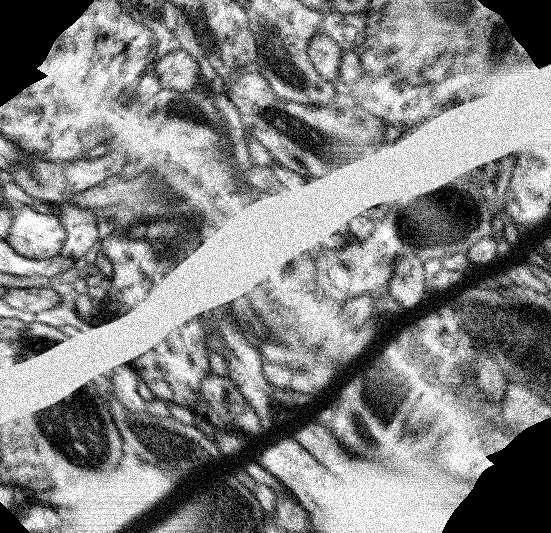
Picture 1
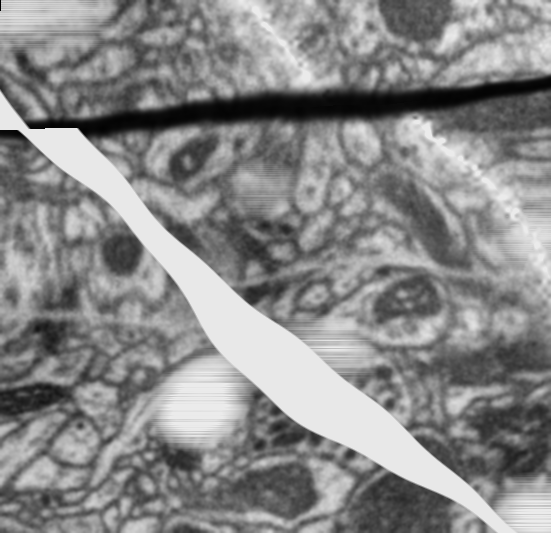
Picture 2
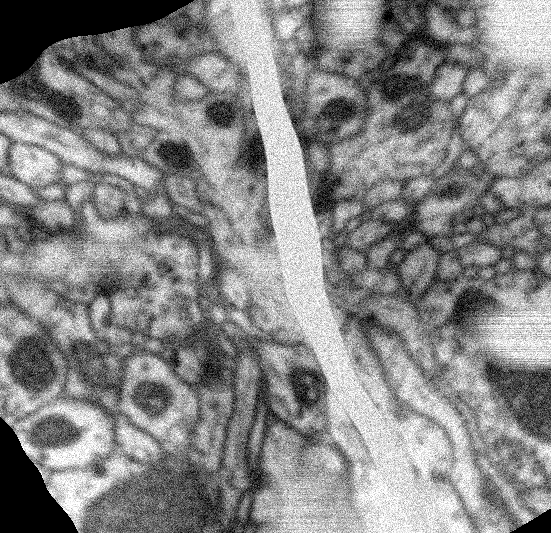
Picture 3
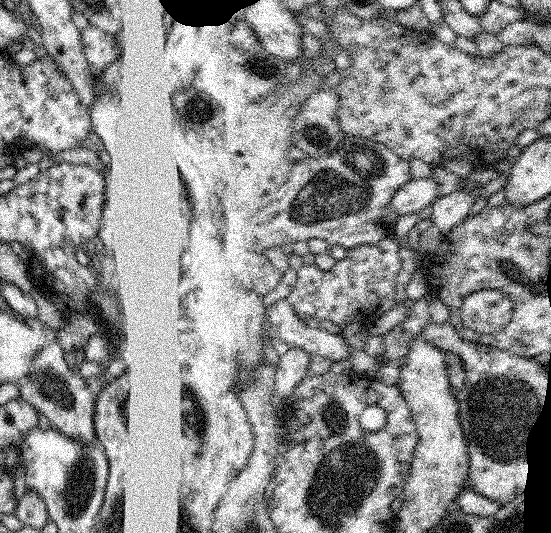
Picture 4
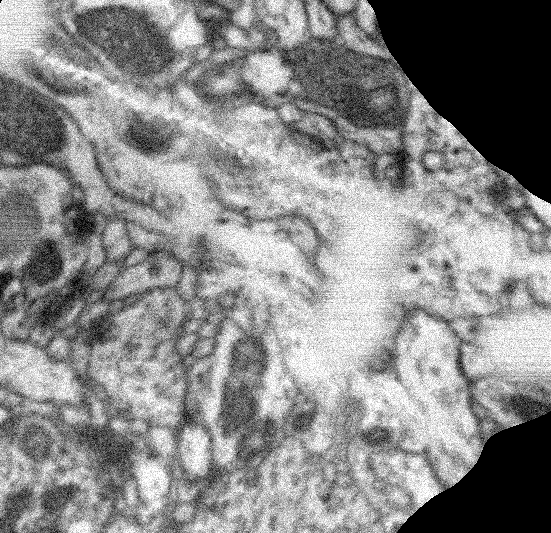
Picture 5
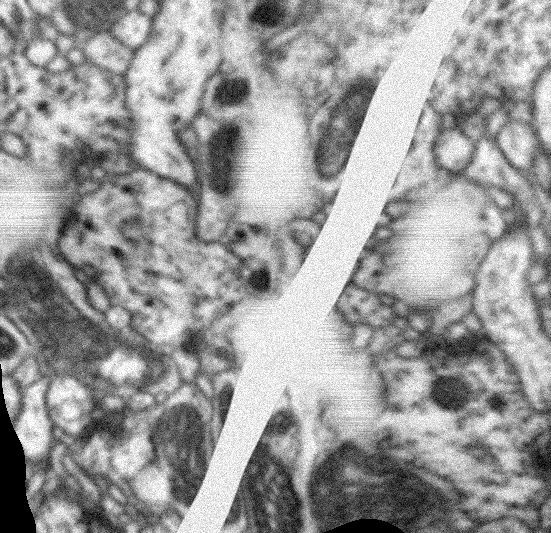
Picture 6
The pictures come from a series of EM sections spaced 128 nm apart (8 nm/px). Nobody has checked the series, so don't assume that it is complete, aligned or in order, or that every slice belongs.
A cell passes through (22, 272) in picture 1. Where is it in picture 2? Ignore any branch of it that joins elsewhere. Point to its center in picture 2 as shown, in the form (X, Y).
(46, 472)

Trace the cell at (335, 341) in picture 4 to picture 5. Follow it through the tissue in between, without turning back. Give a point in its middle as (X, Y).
(159, 271)

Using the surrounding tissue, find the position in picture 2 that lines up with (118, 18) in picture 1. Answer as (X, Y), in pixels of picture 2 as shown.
(3, 207)

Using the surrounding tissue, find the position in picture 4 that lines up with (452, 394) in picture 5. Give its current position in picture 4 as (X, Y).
(172, 34)

